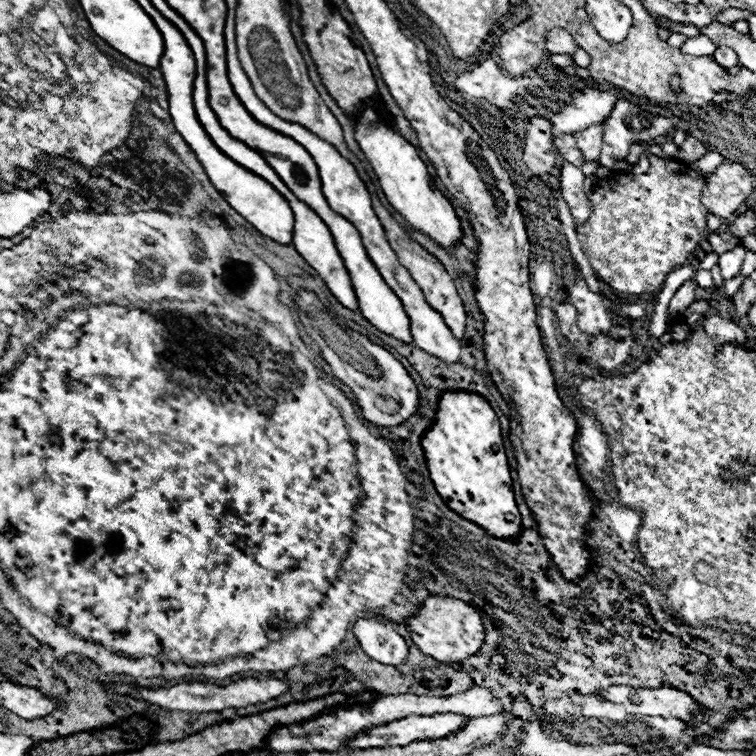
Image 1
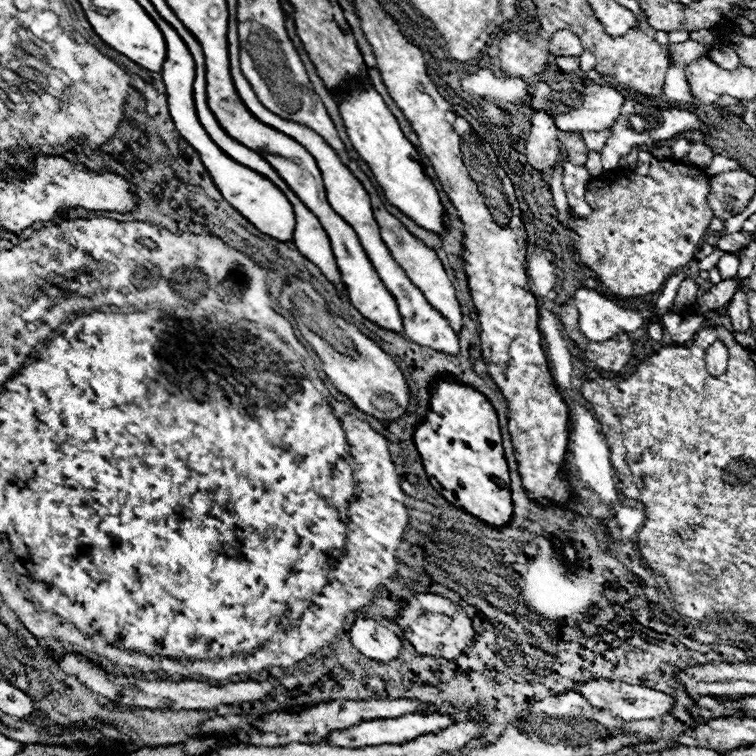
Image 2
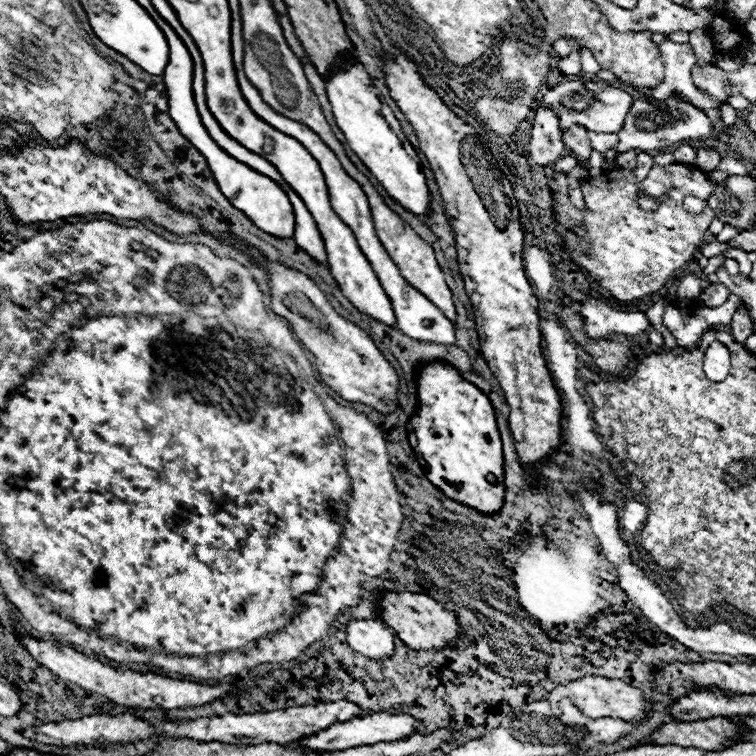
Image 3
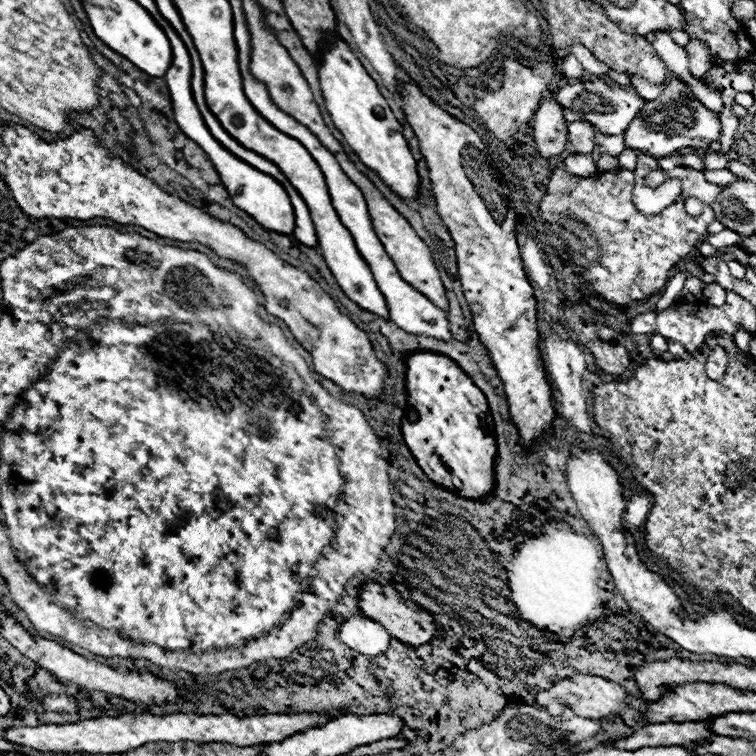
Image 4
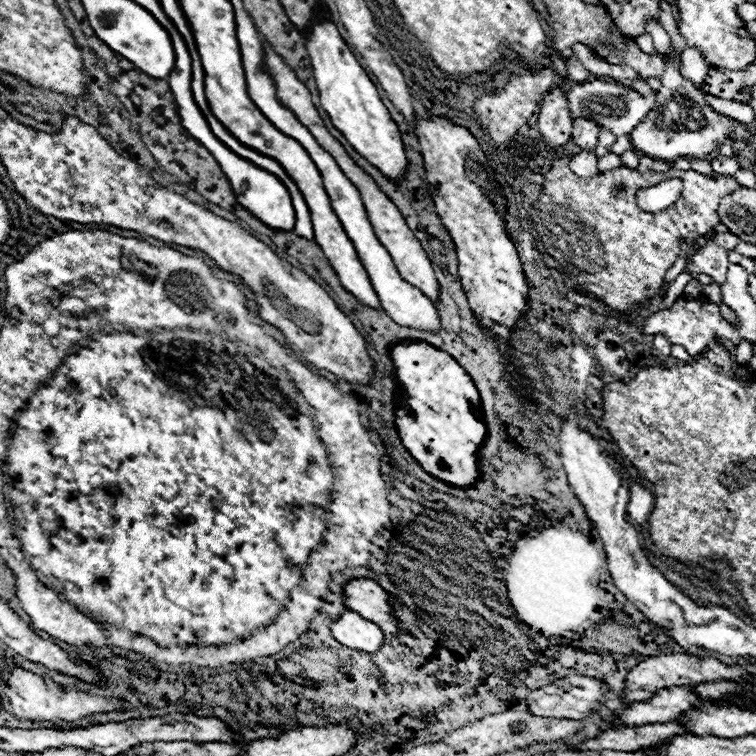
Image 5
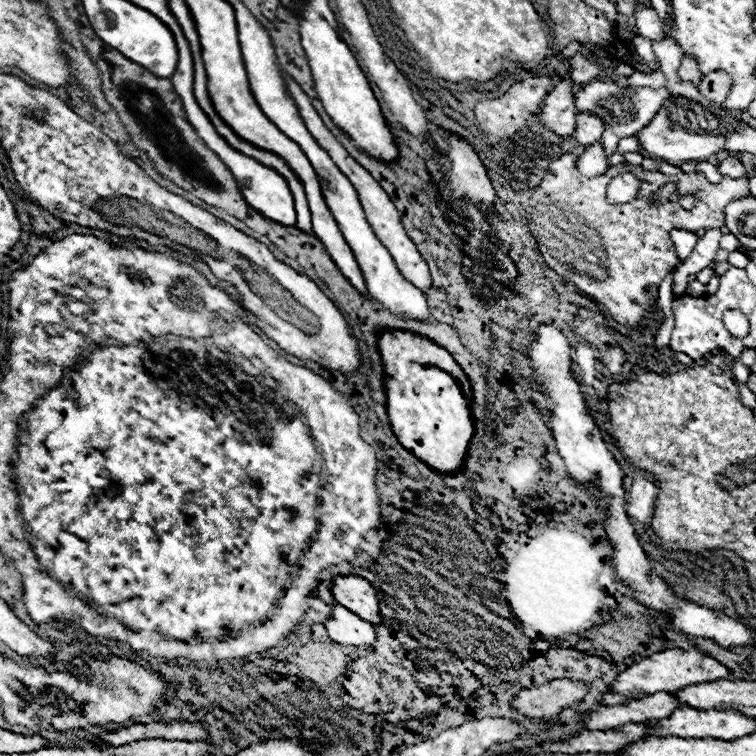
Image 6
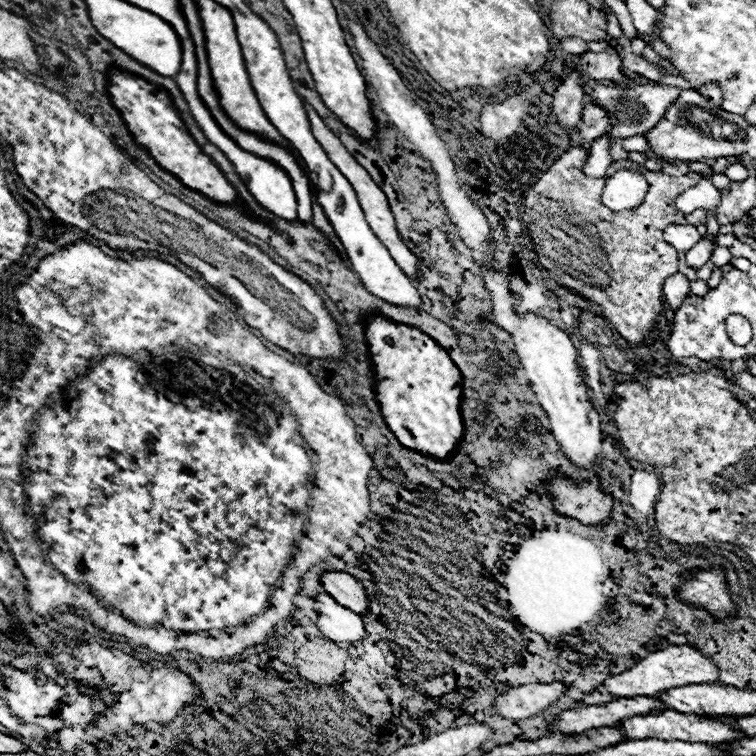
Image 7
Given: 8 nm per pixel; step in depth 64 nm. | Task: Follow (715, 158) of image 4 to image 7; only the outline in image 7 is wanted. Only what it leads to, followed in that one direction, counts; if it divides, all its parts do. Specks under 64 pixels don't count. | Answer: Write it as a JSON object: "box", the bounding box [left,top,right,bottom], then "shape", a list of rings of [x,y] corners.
{"box":[724,164,748,182],"shape":[[[728,164],[728,168],[726,168],[726,172],[724,172],[730,180],[734,180],[734,182],[740,182],[740,180],[746,180],[746,176],[748,176],[748,170],[742,166],[742,164]]]}

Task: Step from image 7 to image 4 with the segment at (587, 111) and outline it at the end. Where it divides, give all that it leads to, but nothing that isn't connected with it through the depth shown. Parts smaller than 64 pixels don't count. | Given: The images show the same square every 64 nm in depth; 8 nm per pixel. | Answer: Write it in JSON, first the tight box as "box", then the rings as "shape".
{"box":[568,122,594,154],"shape":[[[584,122],[568,124],[568,142],[576,154],[592,154],[594,150],[594,128]]]}

